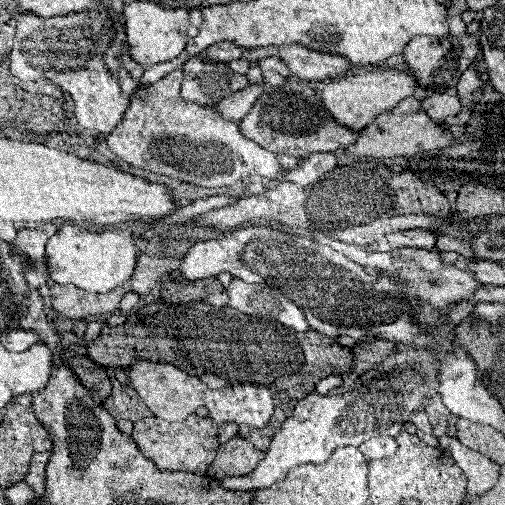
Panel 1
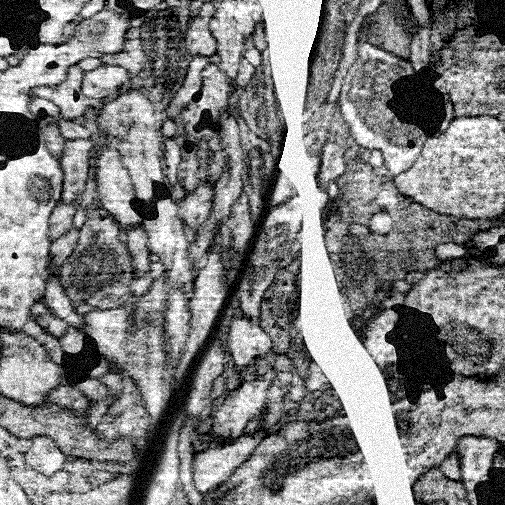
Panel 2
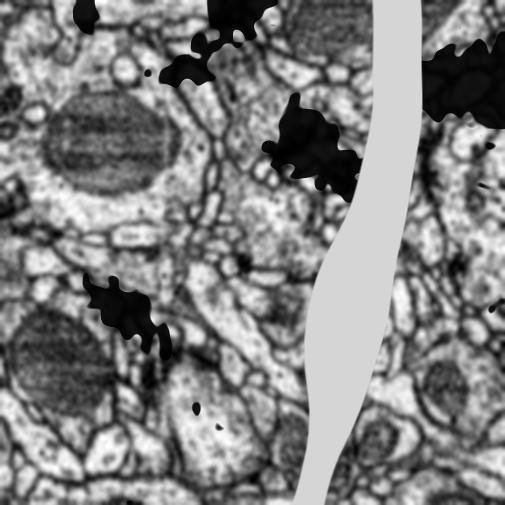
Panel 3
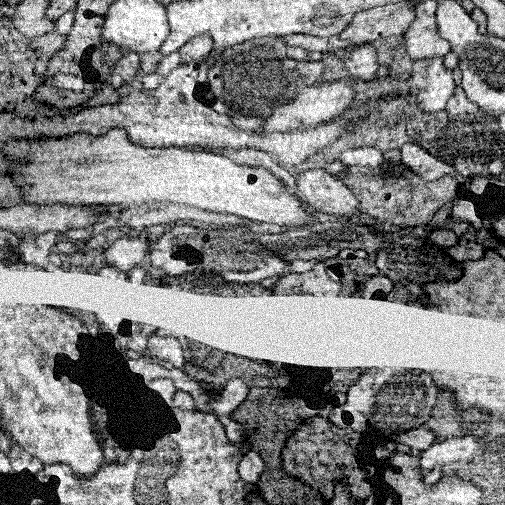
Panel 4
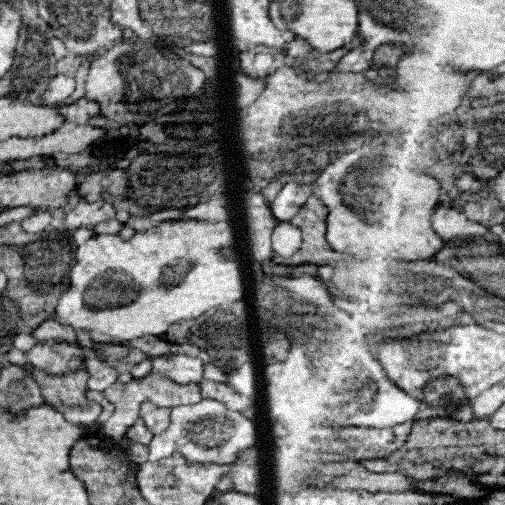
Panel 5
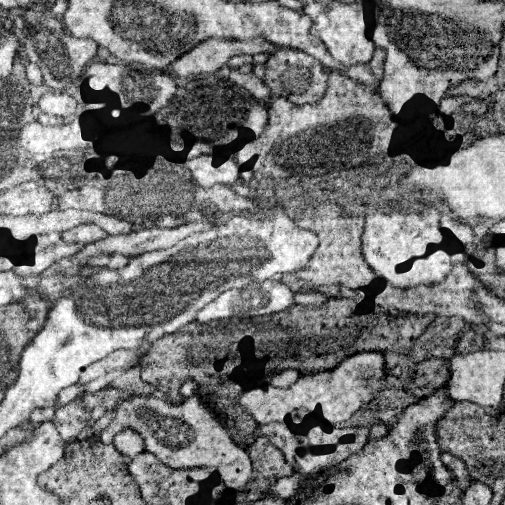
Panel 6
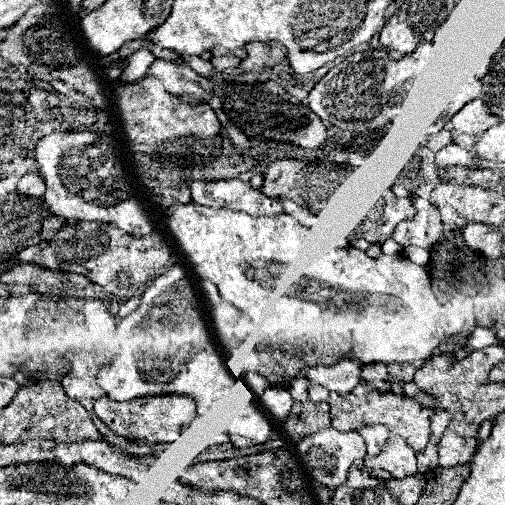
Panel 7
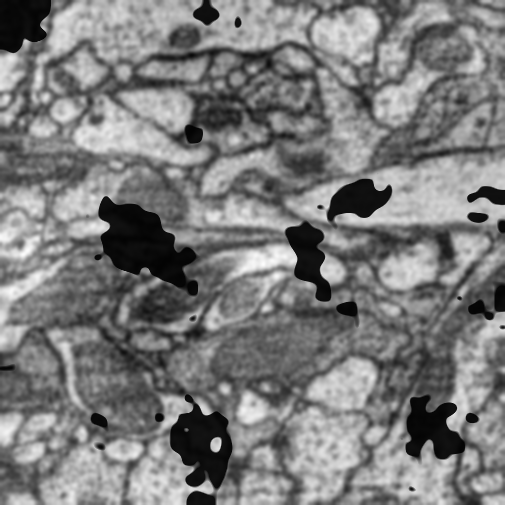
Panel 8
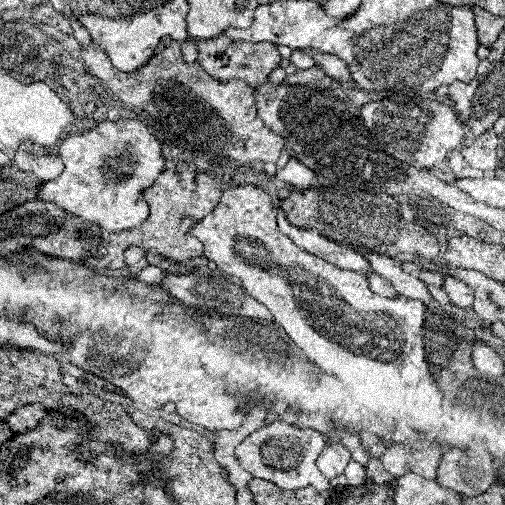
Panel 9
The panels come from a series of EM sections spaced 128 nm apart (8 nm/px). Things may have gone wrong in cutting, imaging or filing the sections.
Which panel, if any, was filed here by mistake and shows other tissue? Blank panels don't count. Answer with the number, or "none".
3

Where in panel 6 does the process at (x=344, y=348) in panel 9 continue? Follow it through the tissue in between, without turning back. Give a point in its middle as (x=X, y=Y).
(x=159, y=293)

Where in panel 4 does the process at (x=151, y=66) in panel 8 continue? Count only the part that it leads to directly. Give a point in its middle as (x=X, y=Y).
(x=362, y=62)

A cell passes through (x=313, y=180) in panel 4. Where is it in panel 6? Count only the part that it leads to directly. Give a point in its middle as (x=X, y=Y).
(x=351, y=123)

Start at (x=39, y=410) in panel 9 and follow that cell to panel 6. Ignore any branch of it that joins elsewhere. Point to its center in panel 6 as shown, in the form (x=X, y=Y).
(x=459, y=471)

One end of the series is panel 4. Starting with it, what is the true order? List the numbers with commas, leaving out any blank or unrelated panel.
4, 2, 8, 1, 6, 9, 5, 7

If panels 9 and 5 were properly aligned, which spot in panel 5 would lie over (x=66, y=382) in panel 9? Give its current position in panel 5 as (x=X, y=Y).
(x=386, y=436)

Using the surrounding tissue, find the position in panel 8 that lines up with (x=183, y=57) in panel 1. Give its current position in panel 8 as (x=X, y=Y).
(x=321, y=57)

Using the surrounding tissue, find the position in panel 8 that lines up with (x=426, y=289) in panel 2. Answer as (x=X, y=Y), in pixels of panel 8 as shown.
(x=299, y=418)

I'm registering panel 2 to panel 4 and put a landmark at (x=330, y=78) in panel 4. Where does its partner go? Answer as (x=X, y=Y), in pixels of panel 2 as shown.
(x=101, y=184)

